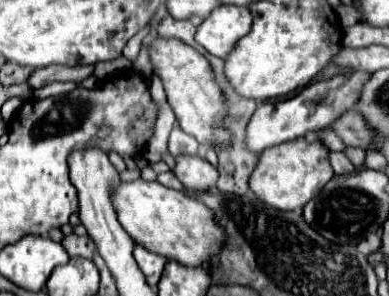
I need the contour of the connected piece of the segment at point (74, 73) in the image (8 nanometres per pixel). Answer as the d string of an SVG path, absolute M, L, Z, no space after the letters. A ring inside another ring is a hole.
M83 65L83 67L43 67L31 73L31 77L27 79L27 85L31 89L41 89L49 83L55 81L75 81L81 83L83 79L87 79L93 73L93 65Z

